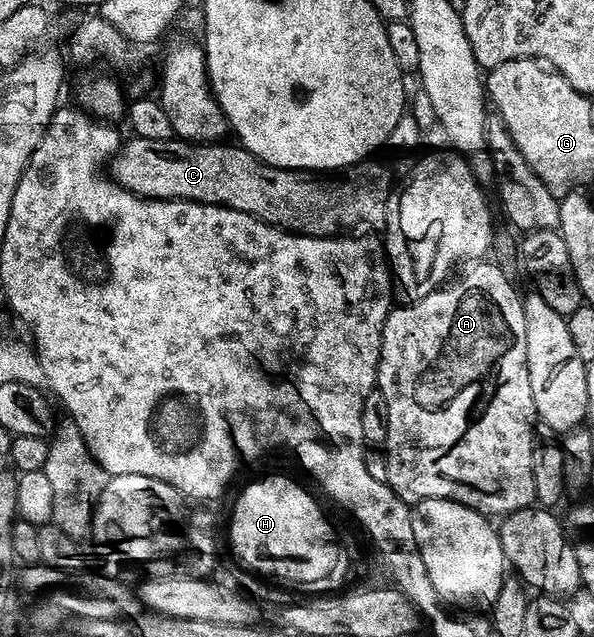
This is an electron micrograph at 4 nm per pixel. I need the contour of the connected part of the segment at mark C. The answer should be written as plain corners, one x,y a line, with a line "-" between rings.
131,136
130,141
123,140
120,148
108,162
109,176
121,186
122,189
132,191
137,197
145,197
156,201
203,201
206,205
223,205
236,211
251,213
253,217
259,217
269,225
277,225
279,229
288,229
295,233
306,233
309,237
329,237
341,234
349,225
358,225
363,221
366,225
381,226
386,220
386,205
390,202
392,184
390,185
390,173
382,165
377,165
374,159
367,159
359,164
352,165
348,169
327,175
322,171
307,171
304,169
281,169
275,165
265,165
259,157
253,157
247,149
242,148
241,144
226,145
227,143
187,143
181,139
140,139

